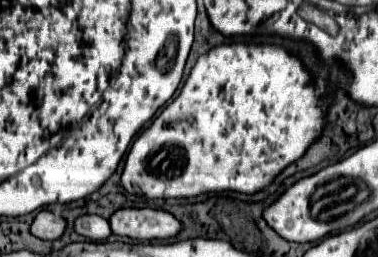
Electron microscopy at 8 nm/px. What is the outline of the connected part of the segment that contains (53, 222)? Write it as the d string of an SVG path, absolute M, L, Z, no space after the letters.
M42 210L34 218L30 232L42 240L58 240L66 232L66 220L50 210Z

